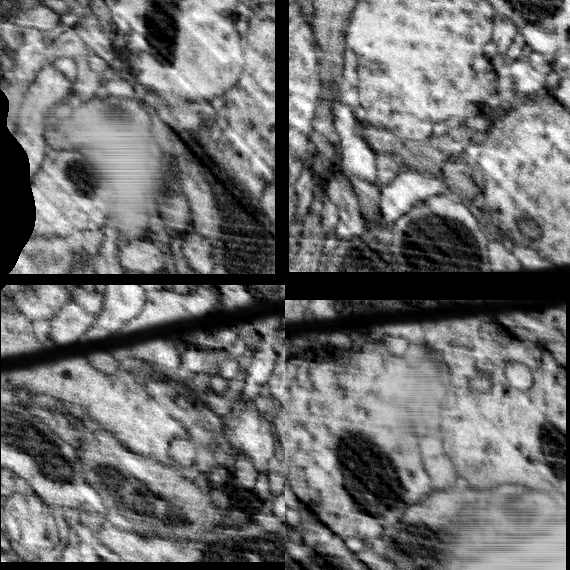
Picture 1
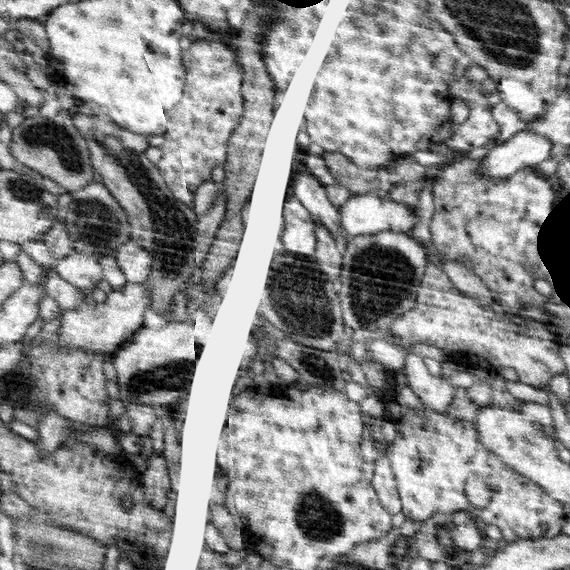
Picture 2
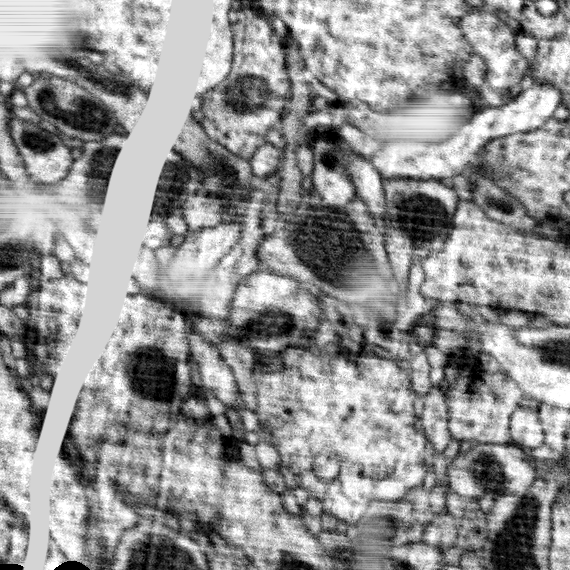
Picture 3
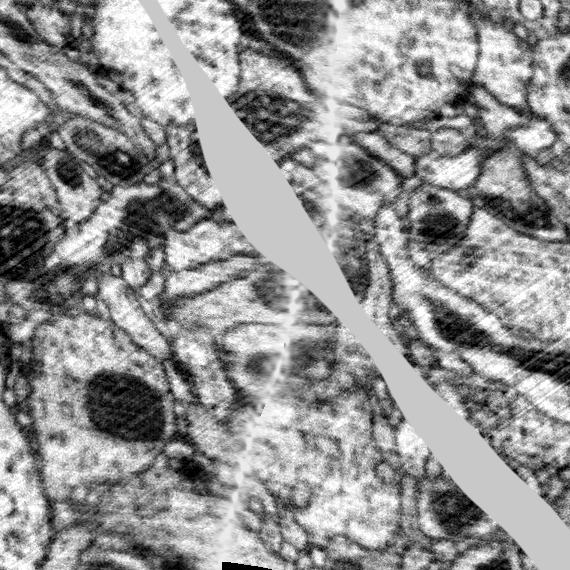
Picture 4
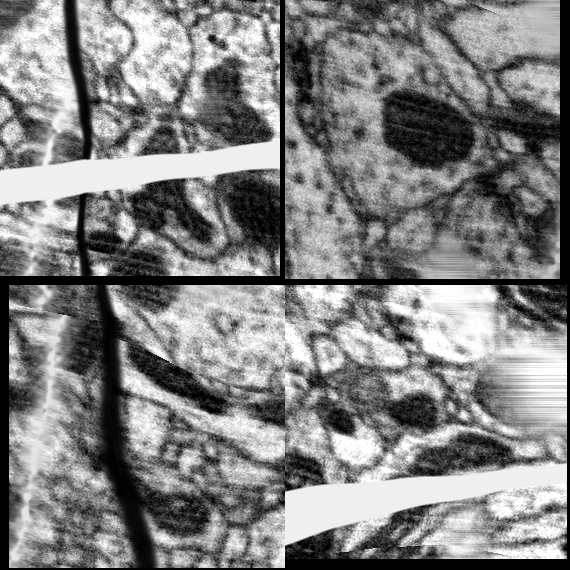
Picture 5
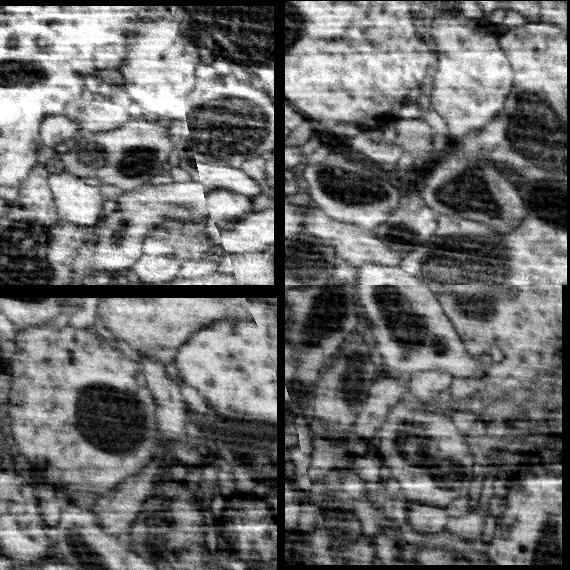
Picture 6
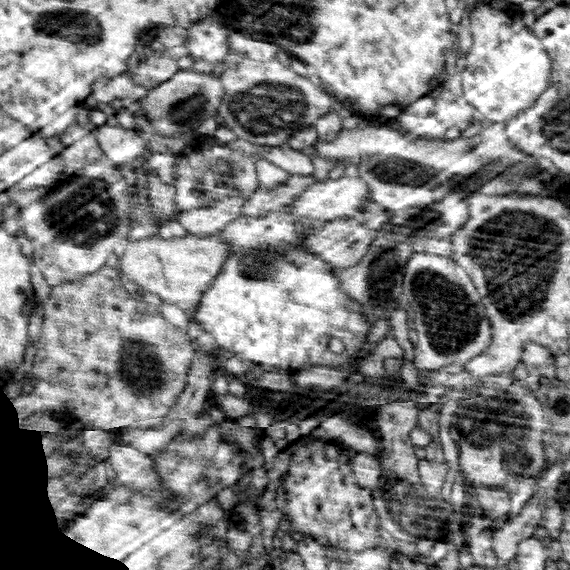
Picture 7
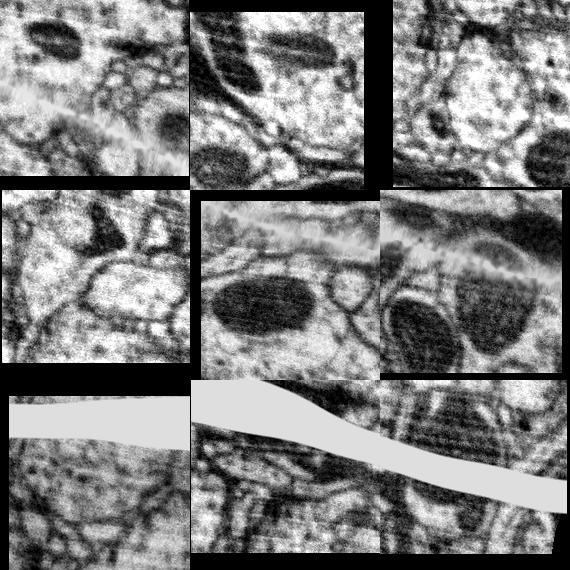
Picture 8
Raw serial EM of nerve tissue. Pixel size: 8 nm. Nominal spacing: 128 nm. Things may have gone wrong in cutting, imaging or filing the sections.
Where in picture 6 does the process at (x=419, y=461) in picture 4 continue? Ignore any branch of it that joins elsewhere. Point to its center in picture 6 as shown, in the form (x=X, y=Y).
(x=425, y=386)

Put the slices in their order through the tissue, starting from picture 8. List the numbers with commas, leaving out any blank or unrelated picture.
8, 7, 6, 5, 4, 3, 2, 1

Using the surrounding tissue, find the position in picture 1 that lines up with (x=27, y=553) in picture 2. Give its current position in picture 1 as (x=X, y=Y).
(x=117, y=503)

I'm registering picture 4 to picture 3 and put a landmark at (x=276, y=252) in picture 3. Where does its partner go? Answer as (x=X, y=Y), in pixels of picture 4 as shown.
(x=247, y=300)

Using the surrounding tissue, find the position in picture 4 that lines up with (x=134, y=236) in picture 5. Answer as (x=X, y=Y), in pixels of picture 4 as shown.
(x=469, y=218)

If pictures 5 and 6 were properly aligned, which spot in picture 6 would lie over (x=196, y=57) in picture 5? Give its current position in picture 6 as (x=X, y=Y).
(x=513, y=70)

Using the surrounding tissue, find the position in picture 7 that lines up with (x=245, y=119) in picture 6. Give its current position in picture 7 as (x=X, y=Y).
(x=290, y=94)

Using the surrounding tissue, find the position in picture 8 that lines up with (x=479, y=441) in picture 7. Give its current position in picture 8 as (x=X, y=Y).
(x=432, y=495)

